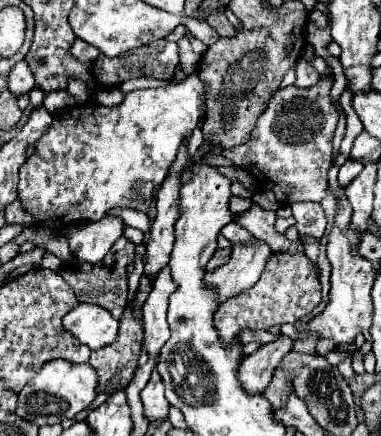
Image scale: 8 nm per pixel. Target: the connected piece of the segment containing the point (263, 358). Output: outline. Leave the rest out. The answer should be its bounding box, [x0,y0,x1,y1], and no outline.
[237,334,293,394]

